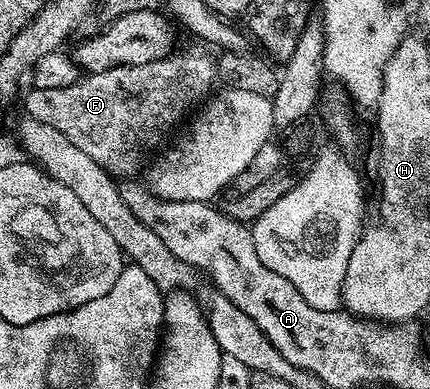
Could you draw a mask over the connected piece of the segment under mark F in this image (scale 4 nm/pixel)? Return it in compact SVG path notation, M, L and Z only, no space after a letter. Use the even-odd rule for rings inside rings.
M202 50L178 52L146 66L118 66L98 73L87 73L70 86L31 89L31 94L26 98L25 113L44 124L50 124L56 128L56 132L64 132L64 136L68 136L68 140L72 140L80 152L92 156L92 160L96 160L96 164L103 166L111 176L137 175L134 173L147 165L151 155L215 89L215 59L209 58Z

